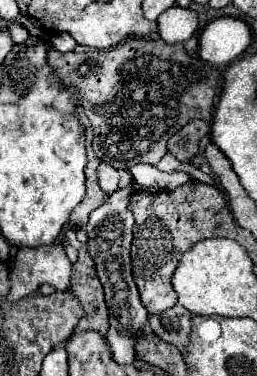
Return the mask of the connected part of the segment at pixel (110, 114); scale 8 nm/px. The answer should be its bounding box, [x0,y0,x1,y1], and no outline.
[48,37,220,169]

